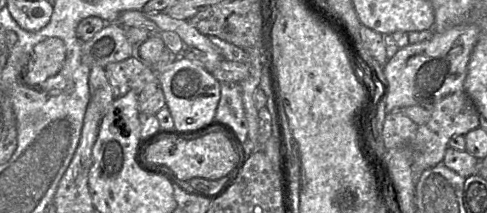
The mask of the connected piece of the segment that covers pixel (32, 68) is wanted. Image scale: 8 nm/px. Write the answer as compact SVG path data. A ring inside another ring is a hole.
M48 38L34 47L33 59L27 64L25 83L32 87L57 74L63 66L66 48L59 38Z

